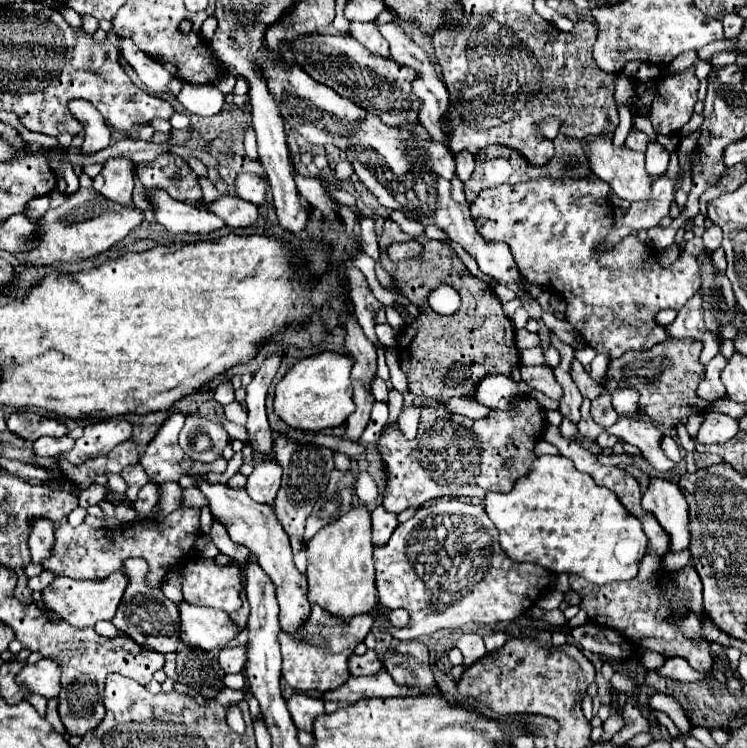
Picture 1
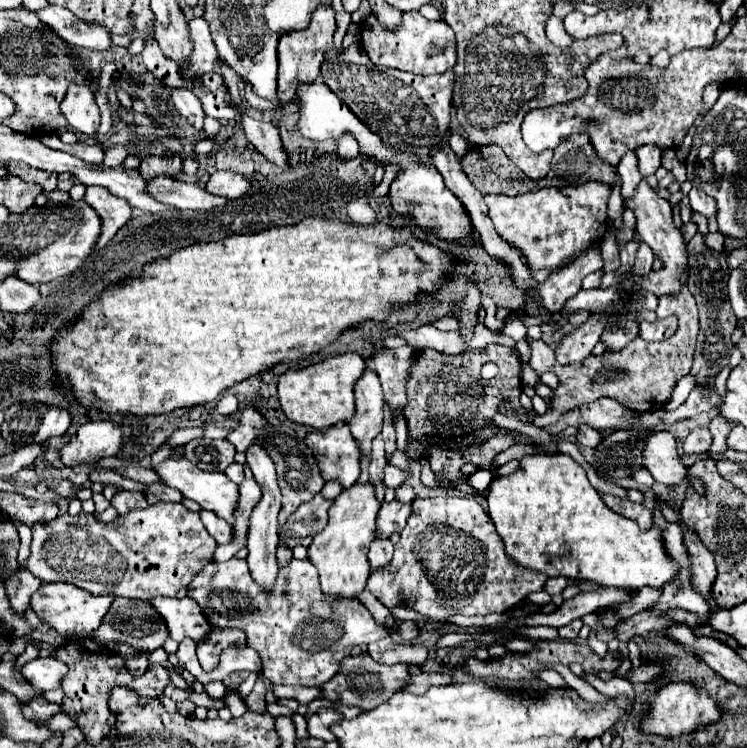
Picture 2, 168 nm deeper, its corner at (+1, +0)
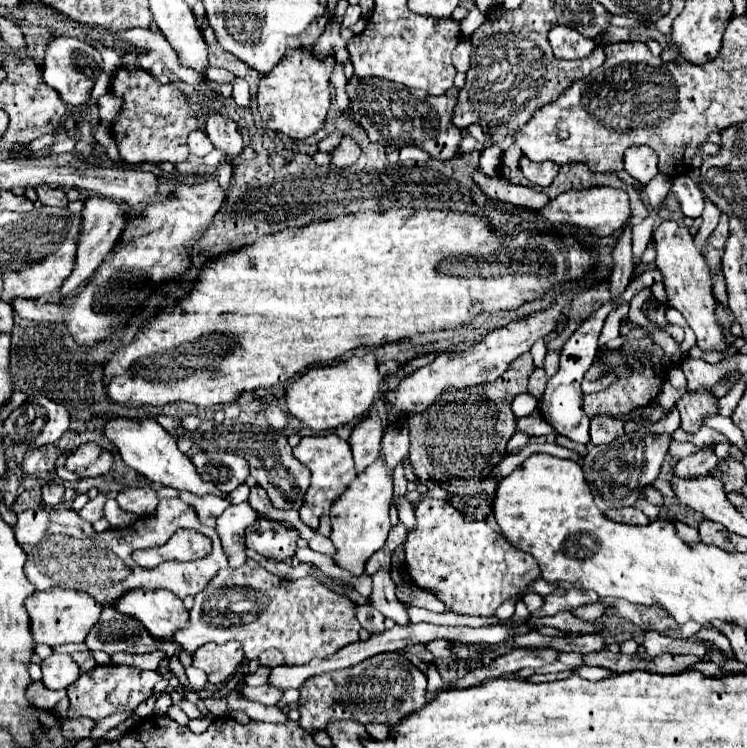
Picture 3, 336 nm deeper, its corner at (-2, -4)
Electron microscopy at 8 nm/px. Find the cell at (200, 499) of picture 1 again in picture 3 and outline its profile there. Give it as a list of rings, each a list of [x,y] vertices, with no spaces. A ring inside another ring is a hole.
[[[125,488],[117,496],[117,504],[125,512],[133,512],[137,516],[147,516],[153,514],[157,508],[157,494],[153,488]]]

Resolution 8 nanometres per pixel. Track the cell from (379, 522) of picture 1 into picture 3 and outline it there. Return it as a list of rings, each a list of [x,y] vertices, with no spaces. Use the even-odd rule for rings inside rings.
[[[379,570],[373,574],[373,592],[369,596],[369,604],[377,608],[385,618],[391,618],[399,626],[409,624],[409,614],[405,606],[395,596],[395,584],[387,570]]]

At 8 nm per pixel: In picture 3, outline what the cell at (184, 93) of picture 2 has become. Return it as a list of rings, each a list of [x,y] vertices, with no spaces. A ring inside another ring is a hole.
[[[191,132],[189,134],[189,150],[191,150],[191,154],[203,158],[205,154],[209,154],[213,150],[213,146],[205,132]]]

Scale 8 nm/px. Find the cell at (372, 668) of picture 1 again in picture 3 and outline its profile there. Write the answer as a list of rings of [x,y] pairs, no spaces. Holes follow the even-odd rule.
[[[389,652],[389,660],[365,660],[357,666],[337,670],[331,674],[309,678],[301,688],[299,698],[299,726],[307,732],[325,730],[327,722],[355,720],[361,724],[387,724],[395,726],[411,710],[421,710],[425,698],[427,676],[415,668],[401,652]]]

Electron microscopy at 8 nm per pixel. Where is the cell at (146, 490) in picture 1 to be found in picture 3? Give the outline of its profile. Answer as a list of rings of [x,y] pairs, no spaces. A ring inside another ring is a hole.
[[[109,498],[109,500],[105,502],[105,506],[103,506],[103,514],[105,514],[105,518],[107,518],[107,522],[109,522],[111,528],[129,526],[129,524],[133,524],[133,522],[137,520],[135,514],[131,514],[131,512],[123,512],[123,510],[117,506],[117,502],[115,502],[113,498]]]

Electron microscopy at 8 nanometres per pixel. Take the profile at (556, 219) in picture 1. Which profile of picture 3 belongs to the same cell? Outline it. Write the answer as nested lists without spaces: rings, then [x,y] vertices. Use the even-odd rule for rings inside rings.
[[[595,186],[595,188],[563,192],[557,198],[549,200],[549,204],[543,210],[539,210],[537,214],[545,216],[551,222],[567,222],[567,224],[575,224],[575,226],[585,226],[595,236],[609,236],[609,234],[617,232],[631,216],[627,192],[609,188],[609,186]]]

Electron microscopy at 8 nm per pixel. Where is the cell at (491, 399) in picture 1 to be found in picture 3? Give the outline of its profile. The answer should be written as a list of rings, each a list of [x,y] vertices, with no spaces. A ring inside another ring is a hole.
[[[617,508],[617,510],[607,510],[605,516],[613,522],[621,522],[621,524],[637,524],[637,526],[643,526],[643,524],[649,524],[647,516],[637,510],[637,508]]]

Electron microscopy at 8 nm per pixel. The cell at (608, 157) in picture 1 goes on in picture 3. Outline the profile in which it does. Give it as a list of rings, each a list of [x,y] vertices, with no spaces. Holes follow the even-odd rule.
[[[661,222],[661,226],[653,232],[657,242],[657,268],[663,274],[663,284],[667,292],[667,300],[673,308],[677,308],[691,330],[697,336],[697,346],[705,352],[723,352],[729,348],[725,340],[725,330],[719,326],[715,318],[717,300],[711,288],[711,274],[705,258],[695,246],[695,240],[689,228],[683,222]]]

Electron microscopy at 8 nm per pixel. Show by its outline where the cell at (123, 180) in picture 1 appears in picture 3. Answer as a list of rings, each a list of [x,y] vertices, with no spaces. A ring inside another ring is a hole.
[[[89,196],[85,200],[85,210],[83,210],[83,230],[79,232],[79,246],[77,246],[77,258],[75,258],[75,268],[69,274],[67,282],[63,282],[61,286],[61,296],[69,296],[73,290],[77,290],[87,278],[93,276],[93,272],[97,270],[97,266],[105,260],[105,256],[113,250],[115,242],[119,240],[121,230],[125,228],[125,220],[127,214],[125,210],[117,204],[111,202],[109,198],[101,198],[101,196]]]

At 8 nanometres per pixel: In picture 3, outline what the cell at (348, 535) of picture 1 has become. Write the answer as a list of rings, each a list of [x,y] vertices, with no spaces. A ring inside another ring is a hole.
[[[379,456],[379,460],[367,466],[367,470],[357,474],[351,486],[347,486],[341,498],[337,498],[331,506],[329,512],[333,524],[331,542],[337,548],[337,554],[333,556],[337,566],[341,566],[343,570],[355,576],[363,574],[365,562],[373,552],[377,552],[385,544],[387,534],[391,530],[391,522],[389,522],[391,498],[393,498],[393,470]]]

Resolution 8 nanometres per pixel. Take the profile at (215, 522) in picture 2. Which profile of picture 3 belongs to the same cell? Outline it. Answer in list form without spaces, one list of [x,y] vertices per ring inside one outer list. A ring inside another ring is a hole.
[[[179,492],[179,498],[187,504],[193,504],[193,508],[199,516],[199,522],[203,526],[209,526],[209,528],[215,528],[217,516],[223,514],[223,510],[229,506],[227,498],[219,498],[219,496],[213,496],[213,494],[195,496],[195,494],[187,494],[187,492]]]

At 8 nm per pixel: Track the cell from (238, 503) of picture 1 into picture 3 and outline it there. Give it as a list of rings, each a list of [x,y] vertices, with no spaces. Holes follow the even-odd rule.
[[[109,418],[103,434],[111,440],[111,444],[117,448],[117,452],[121,454],[123,462],[133,468],[135,472],[143,474],[145,478],[149,478],[153,484],[159,486],[169,486],[175,490],[187,490],[193,494],[215,494],[221,498],[227,498],[225,494],[221,494],[219,490],[215,490],[215,486],[211,486],[211,482],[203,482],[193,466],[193,462],[179,452],[175,436],[167,434],[167,430],[163,430],[153,418],[143,418],[143,420],[131,420],[131,418]]]

